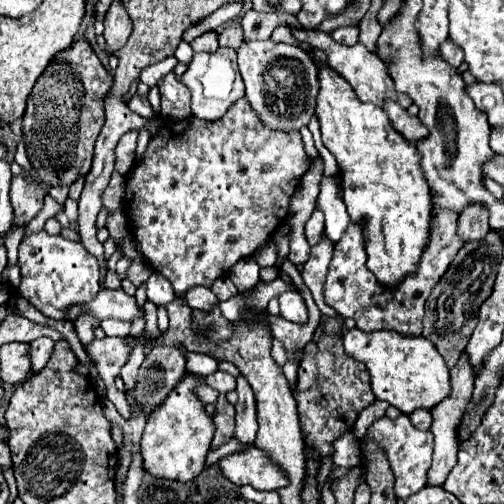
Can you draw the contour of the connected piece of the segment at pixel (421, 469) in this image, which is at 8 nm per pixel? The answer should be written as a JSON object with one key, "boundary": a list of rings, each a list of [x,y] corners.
{"boundary":[[[402,414],[396,420],[390,420],[388,416],[378,418],[366,434],[370,440],[374,440],[376,444],[380,444],[386,450],[386,456],[390,460],[392,472],[396,476],[396,484],[394,484],[394,492],[398,498],[408,498],[410,494],[422,490],[426,486],[426,472],[430,468],[432,462],[432,450],[434,450],[434,436],[432,432],[422,432],[418,428],[412,426],[410,418],[406,414]]]}

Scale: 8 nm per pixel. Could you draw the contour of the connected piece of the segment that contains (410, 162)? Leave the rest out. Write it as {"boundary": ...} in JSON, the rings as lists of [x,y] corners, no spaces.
{"boundary":[[[320,62],[318,66],[318,80],[320,80],[320,92],[316,96],[314,116],[320,122],[324,146],[336,156],[336,162],[342,170],[344,204],[348,216],[352,218],[352,222],[360,222],[362,214],[366,214],[366,224],[362,228],[362,234],[366,238],[368,270],[378,278],[380,284],[394,288],[404,280],[406,274],[418,268],[420,256],[430,236],[432,200],[430,200],[428,182],[420,172],[420,154],[416,152],[414,142],[408,142],[400,132],[396,132],[396,128],[392,128],[388,114],[380,106],[360,102],[356,92],[352,92],[352,86],[340,74],[332,72],[332,68],[326,62]]]}

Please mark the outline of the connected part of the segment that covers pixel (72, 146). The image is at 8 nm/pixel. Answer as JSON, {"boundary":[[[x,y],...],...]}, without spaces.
{"boundary":[[[76,40],[64,52],[58,52],[36,80],[22,116],[22,130],[32,168],[46,186],[70,186],[78,176],[88,174],[94,158],[94,142],[104,126],[104,98],[110,88],[112,74],[102,66],[88,40]]]}

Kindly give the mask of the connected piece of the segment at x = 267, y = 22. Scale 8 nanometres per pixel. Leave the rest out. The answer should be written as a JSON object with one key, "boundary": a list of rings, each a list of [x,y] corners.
{"boundary":[[[250,10],[242,18],[242,28],[244,28],[244,38],[246,40],[266,40],[266,38],[272,36],[274,28],[278,28],[278,26],[294,26],[294,28],[304,30],[300,26],[298,18],[288,14],[288,12],[262,14],[262,12]]]}

